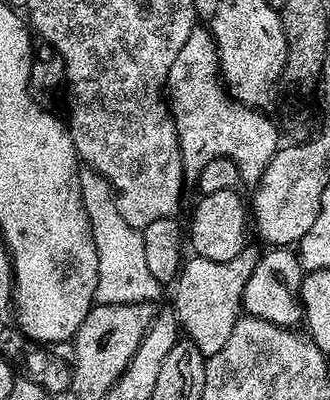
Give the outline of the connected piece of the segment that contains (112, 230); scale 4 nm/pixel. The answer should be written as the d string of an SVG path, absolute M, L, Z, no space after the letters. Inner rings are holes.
M93 169L83 170L80 175L80 193L84 201L84 209L88 213L92 241L96 245L98 276L95 300L98 303L112 305L153 304L154 298L160 291L160 284L156 281L156 277L152 277L152 273L148 273L144 254L144 237L139 228L128 225L128 221L124 221L123 215L118 212L110 182Z

